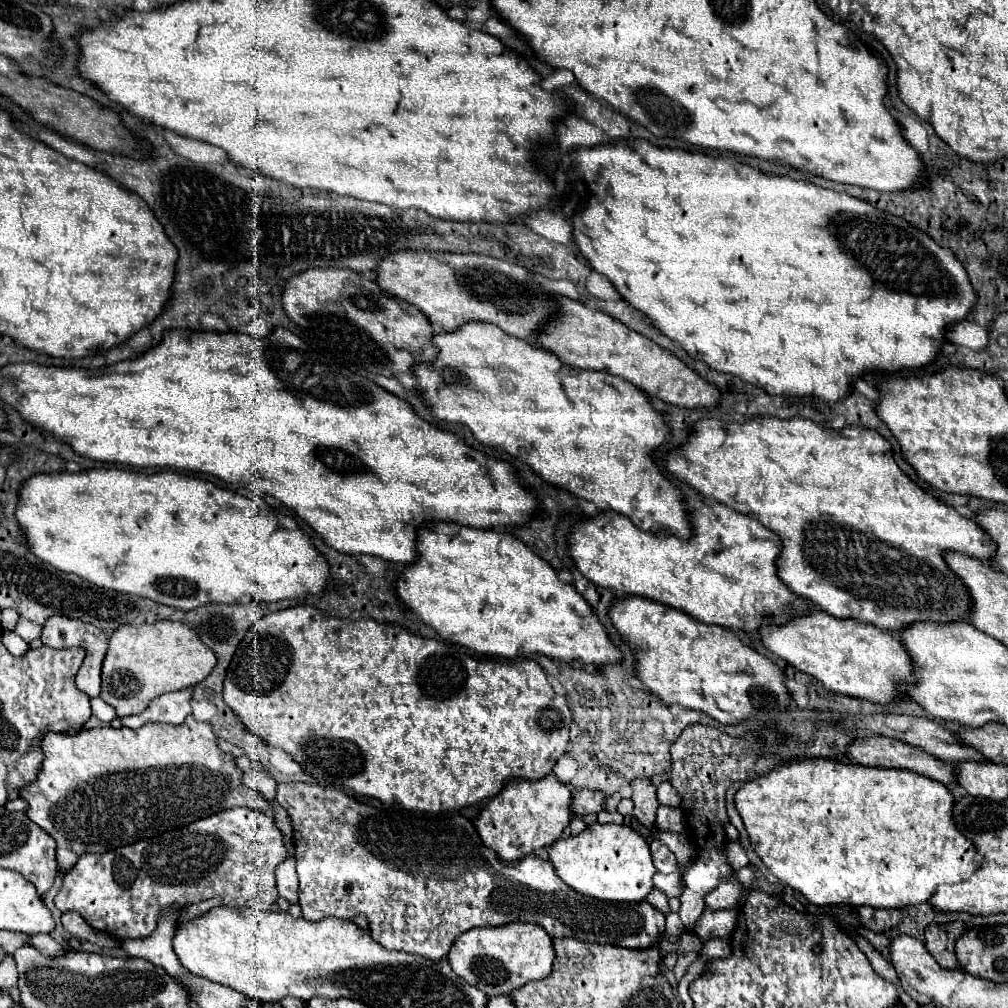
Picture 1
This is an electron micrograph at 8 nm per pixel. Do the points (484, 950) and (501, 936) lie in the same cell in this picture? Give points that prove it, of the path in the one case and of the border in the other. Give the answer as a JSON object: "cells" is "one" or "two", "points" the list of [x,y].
{"cells":"one","points":[[487,944]]}

